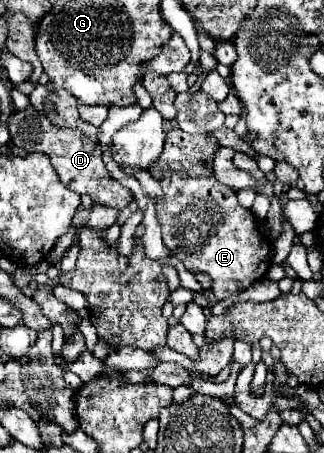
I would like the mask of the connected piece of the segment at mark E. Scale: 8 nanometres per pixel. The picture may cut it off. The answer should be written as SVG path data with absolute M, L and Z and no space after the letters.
M173 128L165 136L165 150L161 158L153 162L147 170L163 190L163 200L157 202L157 220L163 230L163 242L171 250L175 258L181 258L185 266L193 272L205 272L213 278L211 292L217 300L225 300L231 294L247 290L253 282L261 280L269 268L271 260L271 240L267 240L257 226L257 218L251 210L243 208L237 202L237 194L233 188L221 184L213 174L213 156L215 156L215 140L209 140L207 134L187 134L179 128Z

